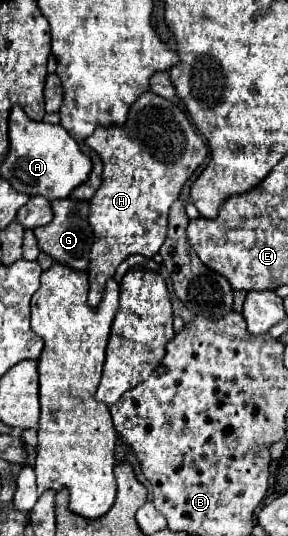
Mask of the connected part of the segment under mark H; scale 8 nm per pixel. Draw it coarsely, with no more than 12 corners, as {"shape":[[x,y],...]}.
{"shape":[[152,91],[84,143],[88,201],[88,305],[128,255],[152,257],[168,209],[208,157]]}

